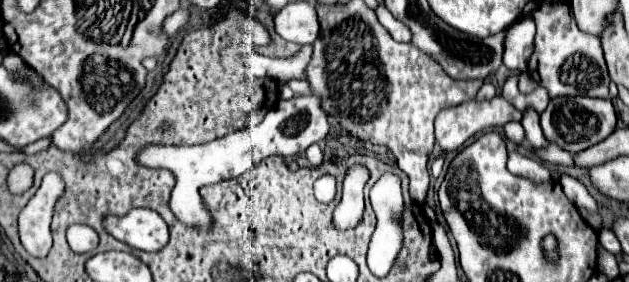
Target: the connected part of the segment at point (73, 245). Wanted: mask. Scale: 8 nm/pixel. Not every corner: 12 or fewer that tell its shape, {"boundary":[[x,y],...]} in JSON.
{"boundary":[[87,224],[67,228],[67,244],[77,254],[95,250],[97,232]]}

